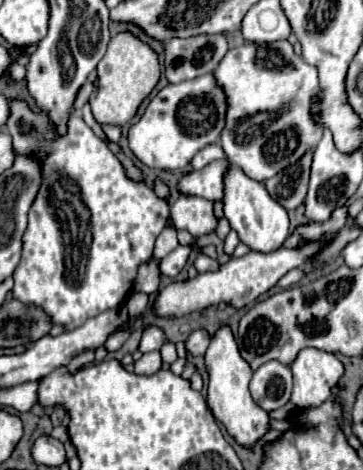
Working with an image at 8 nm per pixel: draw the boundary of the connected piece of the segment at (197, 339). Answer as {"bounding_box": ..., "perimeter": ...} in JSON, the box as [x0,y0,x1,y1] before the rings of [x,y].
{"bounding_box":[186,329,210,357],"perimeter":[[[198,329],[194,331],[188,341],[186,341],[186,349],[196,357],[196,355],[204,355],[206,353],[206,347],[210,343],[210,333],[206,329]]]}

